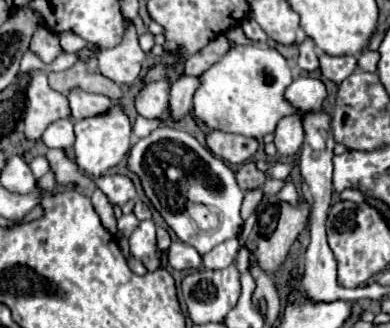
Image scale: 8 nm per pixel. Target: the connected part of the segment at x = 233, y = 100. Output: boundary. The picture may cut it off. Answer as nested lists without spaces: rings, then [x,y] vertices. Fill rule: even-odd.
[[[238,45],[202,73],[202,85],[194,93],[194,113],[212,129],[262,139],[274,133],[282,117],[296,115],[296,109],[284,99],[284,91],[290,83],[292,71],[276,49]]]

